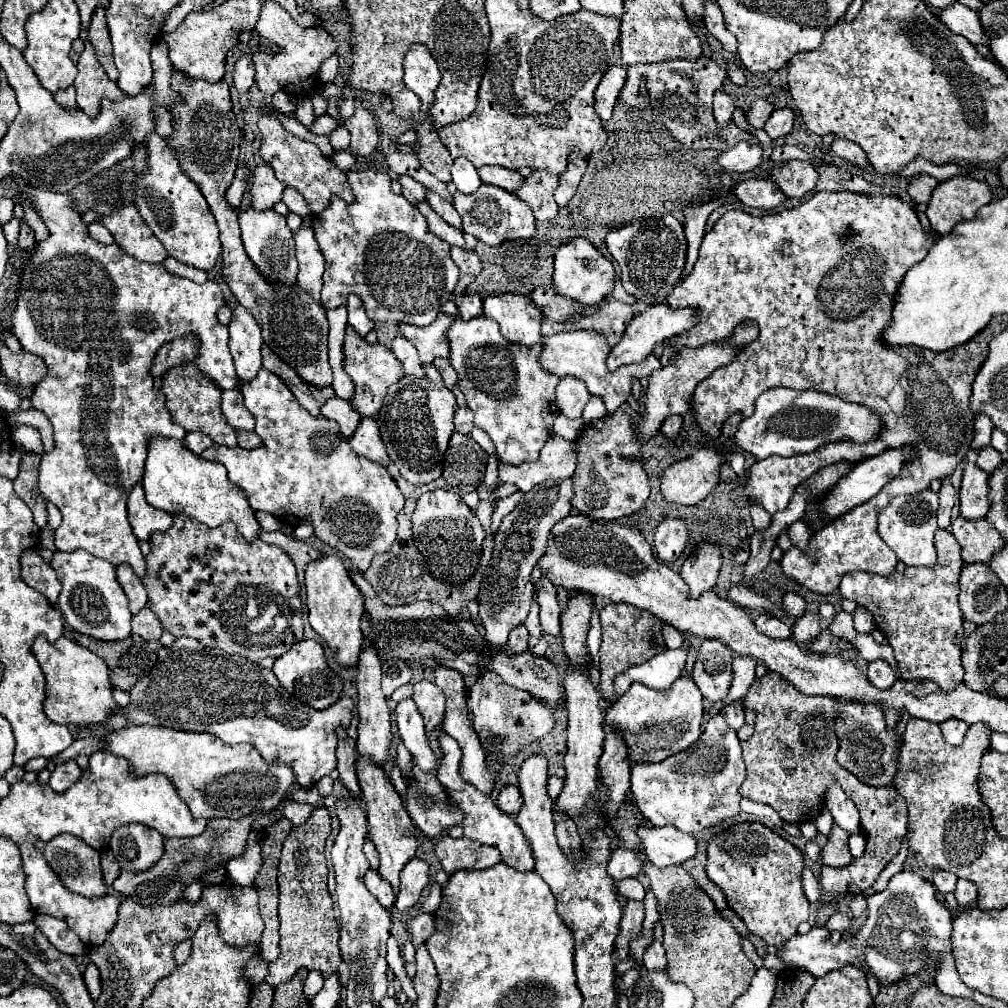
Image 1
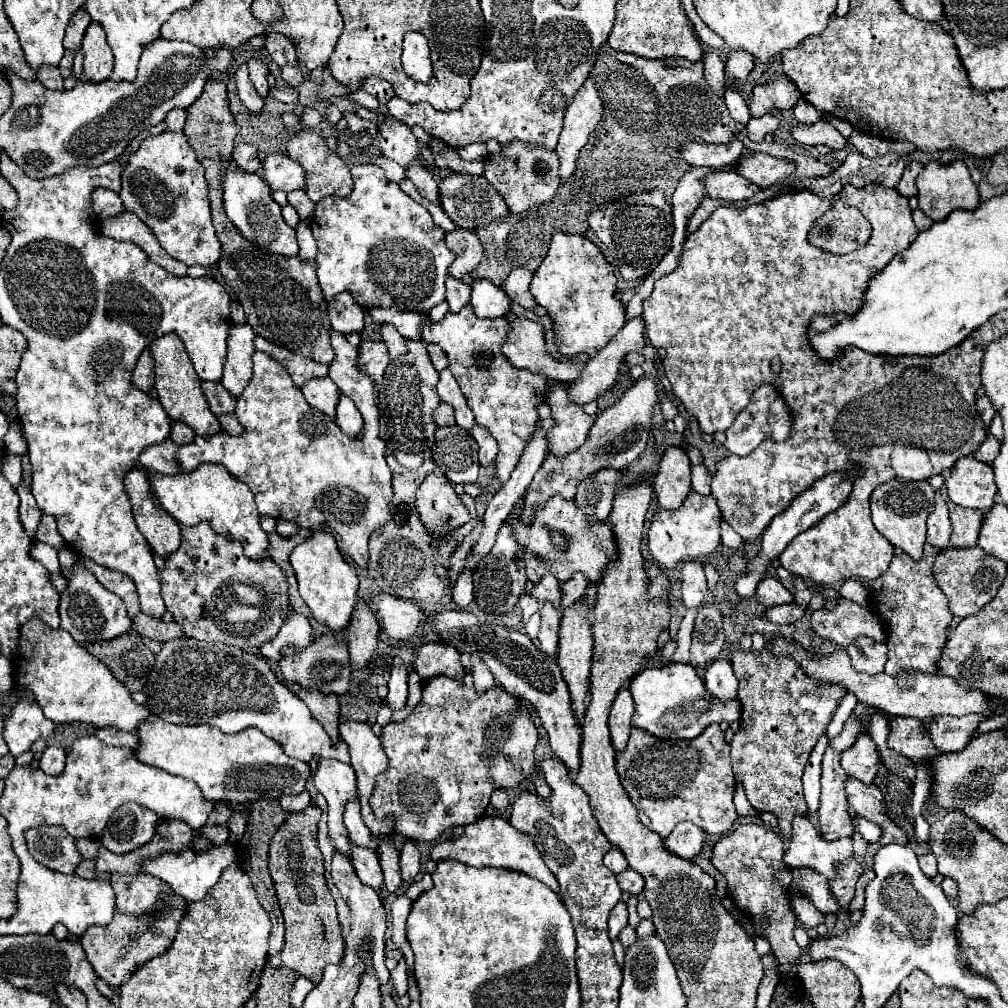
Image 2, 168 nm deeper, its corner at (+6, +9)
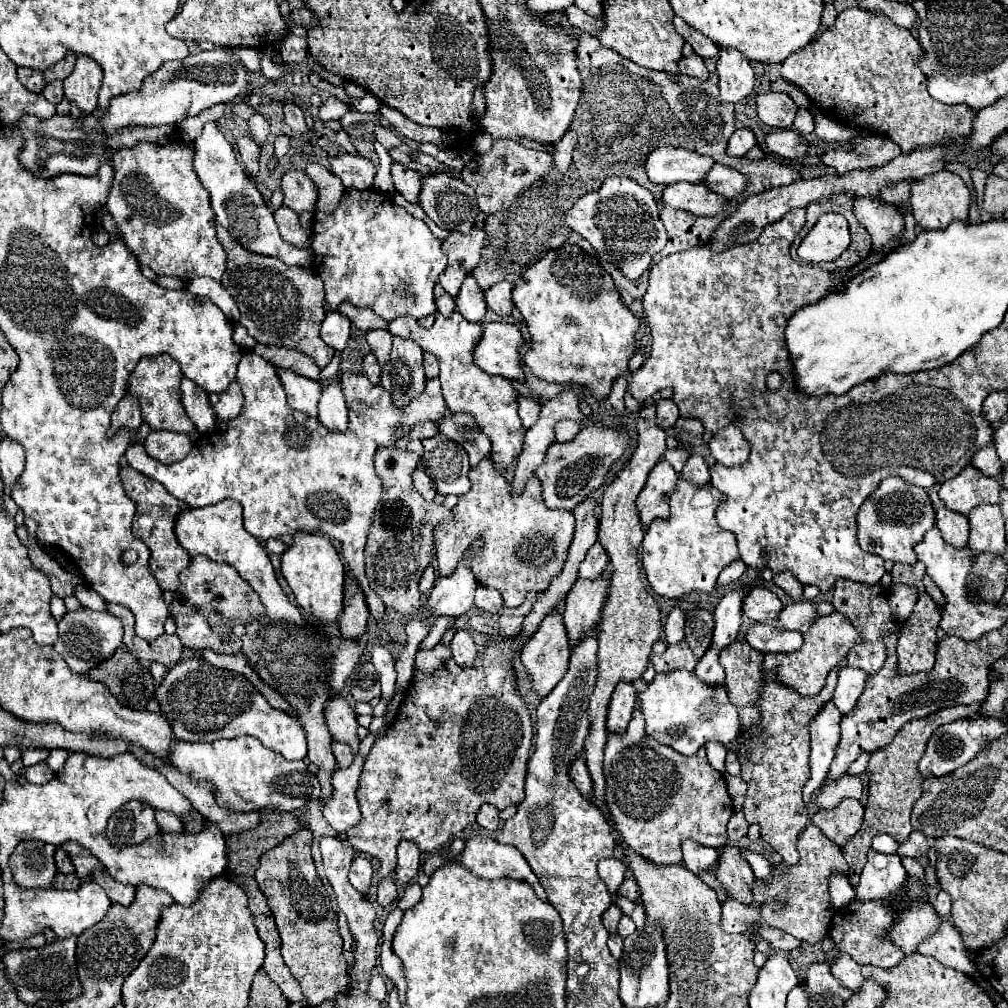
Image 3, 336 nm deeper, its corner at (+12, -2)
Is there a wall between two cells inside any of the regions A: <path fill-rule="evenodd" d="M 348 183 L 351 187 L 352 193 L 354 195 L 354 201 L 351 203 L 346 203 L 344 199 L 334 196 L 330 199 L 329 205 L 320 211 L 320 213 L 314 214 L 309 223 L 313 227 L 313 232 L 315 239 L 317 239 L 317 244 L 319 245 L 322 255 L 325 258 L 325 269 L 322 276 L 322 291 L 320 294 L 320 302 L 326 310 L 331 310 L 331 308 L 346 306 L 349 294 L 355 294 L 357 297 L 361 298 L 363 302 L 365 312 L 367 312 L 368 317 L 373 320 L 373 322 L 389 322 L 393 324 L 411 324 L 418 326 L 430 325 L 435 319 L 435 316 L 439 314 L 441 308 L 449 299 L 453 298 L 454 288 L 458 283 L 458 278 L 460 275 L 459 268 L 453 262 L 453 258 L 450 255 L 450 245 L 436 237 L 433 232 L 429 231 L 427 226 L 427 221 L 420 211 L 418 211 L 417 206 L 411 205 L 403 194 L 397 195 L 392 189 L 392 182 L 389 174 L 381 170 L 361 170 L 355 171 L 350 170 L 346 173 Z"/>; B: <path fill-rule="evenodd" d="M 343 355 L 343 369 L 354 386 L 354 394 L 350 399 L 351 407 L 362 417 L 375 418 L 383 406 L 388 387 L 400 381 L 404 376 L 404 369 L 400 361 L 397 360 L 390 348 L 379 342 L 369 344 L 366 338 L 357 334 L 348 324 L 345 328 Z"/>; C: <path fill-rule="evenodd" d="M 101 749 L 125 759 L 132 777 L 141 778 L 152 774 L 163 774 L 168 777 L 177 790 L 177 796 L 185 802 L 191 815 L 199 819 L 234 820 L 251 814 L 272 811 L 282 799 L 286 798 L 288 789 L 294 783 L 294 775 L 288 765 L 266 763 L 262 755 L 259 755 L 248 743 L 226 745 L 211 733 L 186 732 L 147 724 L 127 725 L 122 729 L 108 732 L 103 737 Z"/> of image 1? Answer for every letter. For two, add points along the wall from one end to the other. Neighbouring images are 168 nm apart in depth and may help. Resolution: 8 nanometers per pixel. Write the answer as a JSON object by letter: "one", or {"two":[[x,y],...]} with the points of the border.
{"A":"one","B":"one","C":"one"}

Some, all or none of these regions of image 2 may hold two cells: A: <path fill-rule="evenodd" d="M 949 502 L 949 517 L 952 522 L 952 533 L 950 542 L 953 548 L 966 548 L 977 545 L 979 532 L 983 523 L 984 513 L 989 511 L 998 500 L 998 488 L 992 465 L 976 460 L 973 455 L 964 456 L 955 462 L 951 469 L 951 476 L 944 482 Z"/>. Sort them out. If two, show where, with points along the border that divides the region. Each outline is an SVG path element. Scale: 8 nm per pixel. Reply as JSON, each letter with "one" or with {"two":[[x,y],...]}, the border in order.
{"A":{"two":[[950,501],[964,507],[981,509],[984,512]]}}

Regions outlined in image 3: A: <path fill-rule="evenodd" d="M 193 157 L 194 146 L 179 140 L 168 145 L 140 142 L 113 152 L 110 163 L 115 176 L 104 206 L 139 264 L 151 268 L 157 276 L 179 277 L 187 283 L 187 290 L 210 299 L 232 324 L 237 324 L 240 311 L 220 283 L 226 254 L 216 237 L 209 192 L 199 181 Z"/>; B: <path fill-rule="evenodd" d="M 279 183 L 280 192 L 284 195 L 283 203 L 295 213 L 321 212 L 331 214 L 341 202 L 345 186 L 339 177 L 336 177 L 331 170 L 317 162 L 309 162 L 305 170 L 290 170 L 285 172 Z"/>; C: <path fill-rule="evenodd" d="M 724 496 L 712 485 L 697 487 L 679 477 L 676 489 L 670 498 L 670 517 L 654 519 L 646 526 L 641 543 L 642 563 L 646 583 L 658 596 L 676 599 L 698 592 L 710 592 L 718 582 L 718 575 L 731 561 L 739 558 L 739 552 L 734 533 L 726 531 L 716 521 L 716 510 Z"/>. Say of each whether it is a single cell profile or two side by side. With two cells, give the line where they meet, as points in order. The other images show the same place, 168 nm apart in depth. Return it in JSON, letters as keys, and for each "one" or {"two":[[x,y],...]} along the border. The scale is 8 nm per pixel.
{"A":{"two":[[219,281],[203,275],[195,277],[187,283]]},"B":{"two":[[304,170],[304,174],[313,182],[316,191],[314,211]]},"C":"one"}

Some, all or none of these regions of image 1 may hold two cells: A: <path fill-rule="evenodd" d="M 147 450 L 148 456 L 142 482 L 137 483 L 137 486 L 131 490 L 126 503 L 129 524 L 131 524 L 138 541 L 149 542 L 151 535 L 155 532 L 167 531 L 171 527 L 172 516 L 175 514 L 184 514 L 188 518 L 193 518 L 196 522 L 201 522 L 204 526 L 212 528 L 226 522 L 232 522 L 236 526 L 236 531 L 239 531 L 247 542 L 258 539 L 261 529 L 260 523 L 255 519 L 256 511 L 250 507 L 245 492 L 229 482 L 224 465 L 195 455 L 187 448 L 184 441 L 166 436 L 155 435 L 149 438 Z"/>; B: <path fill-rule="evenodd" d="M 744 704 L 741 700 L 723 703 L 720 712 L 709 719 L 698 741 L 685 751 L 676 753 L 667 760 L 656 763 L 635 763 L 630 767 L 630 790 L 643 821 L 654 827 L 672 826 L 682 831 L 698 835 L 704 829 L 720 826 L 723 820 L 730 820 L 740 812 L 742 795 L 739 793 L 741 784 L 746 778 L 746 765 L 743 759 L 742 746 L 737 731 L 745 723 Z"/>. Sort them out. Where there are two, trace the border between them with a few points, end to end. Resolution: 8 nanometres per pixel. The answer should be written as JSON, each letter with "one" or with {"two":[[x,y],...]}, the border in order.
{"A":{"two":[[141,483],[144,497],[156,508],[165,510],[172,515]]},"B":{"two":[[721,712],[727,724],[736,732]]}}

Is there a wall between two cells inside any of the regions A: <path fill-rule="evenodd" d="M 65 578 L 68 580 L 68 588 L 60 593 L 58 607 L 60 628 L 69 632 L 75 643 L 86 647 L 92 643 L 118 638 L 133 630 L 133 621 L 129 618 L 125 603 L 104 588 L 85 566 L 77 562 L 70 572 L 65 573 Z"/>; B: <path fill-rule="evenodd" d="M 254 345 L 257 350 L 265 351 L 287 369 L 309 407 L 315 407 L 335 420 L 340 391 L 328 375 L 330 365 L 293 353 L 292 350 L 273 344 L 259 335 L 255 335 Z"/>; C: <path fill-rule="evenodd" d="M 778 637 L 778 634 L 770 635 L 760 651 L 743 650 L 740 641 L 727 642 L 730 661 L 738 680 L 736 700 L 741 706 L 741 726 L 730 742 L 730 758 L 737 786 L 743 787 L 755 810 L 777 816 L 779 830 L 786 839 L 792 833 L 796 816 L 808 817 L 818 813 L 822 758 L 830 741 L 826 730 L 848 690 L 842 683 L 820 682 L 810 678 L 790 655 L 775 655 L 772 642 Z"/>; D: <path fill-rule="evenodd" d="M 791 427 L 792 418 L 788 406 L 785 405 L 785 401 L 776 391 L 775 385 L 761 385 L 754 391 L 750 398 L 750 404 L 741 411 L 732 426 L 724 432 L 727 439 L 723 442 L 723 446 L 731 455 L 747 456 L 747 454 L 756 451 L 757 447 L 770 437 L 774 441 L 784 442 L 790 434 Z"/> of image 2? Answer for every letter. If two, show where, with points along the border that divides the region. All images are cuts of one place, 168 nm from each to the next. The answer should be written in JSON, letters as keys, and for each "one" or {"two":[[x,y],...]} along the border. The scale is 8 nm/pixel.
{"A":"one","B":{"two":[[327,375],[309,378],[299,388]]},"C":{"two":[[825,734],[823,733],[812,747],[801,777],[801,788],[809,815]]},"D":"one"}

